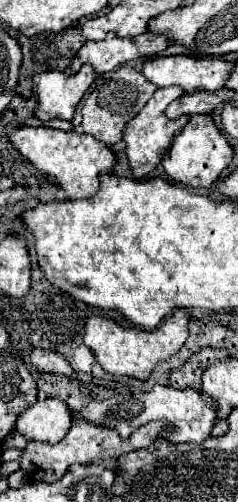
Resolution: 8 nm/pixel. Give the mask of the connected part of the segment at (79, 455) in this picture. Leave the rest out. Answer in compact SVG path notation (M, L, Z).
M75 420L71 430L57 444L29 442L23 448L23 454L19 458L19 466L21 466L21 470L25 472L25 476L29 480L35 480L35 482L55 482L55 480L59 480L63 476L63 470L67 470L67 466L71 466L71 464L103 464L103 466L111 468L113 462L121 454L127 454L127 452L143 448L143 446L149 446L151 440L161 438L161 432L163 432L163 424L159 424L159 426L141 426L141 428L135 430L135 434L131 434L129 438L123 440L123 438L119 438L119 434L115 430Z

